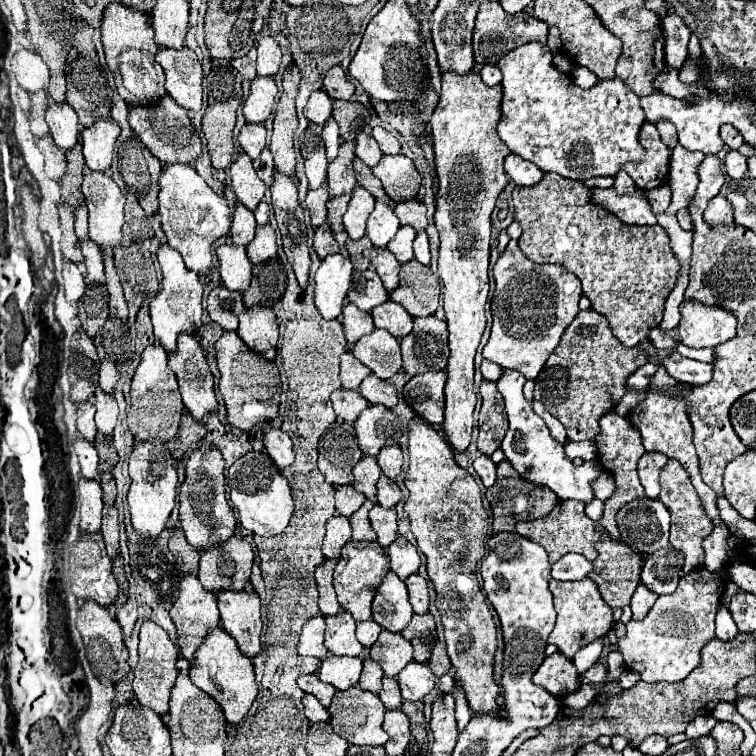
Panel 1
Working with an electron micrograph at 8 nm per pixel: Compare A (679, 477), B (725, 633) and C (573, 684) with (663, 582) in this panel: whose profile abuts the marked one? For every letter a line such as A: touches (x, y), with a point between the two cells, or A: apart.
A: touches (681, 553)
B: apart
C: apart

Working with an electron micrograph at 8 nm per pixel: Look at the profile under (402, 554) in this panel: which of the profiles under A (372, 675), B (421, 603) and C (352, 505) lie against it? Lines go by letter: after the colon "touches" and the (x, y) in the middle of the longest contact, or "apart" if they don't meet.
A: apart
B: touches (410, 575)
C: apart

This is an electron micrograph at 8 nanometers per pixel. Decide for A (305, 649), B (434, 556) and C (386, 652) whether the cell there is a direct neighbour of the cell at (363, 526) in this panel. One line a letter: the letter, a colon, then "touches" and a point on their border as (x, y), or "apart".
A: apart
B: apart
C: apart

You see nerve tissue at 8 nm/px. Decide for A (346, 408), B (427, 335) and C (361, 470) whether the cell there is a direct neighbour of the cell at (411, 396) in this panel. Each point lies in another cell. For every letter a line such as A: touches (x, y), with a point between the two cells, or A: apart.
A: apart
B: touches (427, 371)
C: apart

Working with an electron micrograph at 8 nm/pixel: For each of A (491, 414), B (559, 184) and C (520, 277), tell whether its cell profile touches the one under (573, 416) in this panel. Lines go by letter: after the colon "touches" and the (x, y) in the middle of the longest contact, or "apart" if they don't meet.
A: apart
B: touches (610, 330)
C: touches (557, 345)

